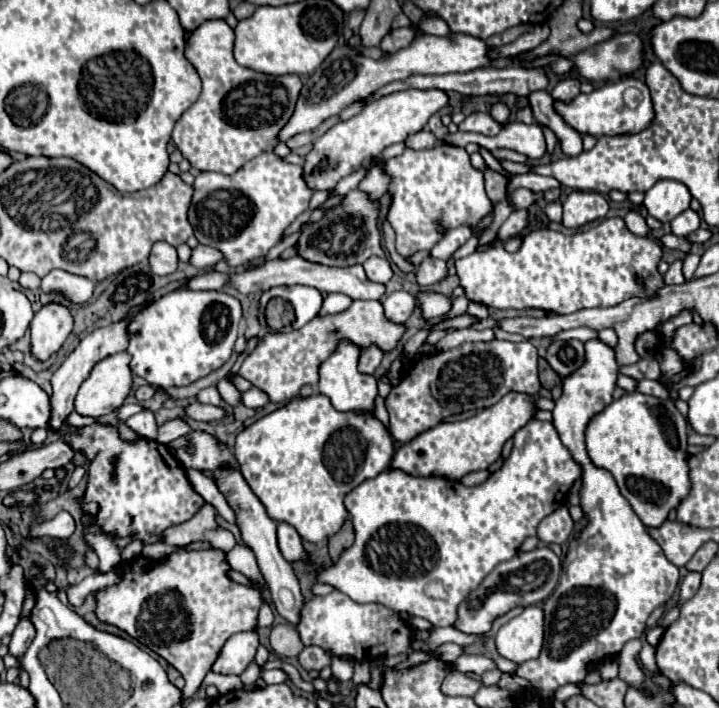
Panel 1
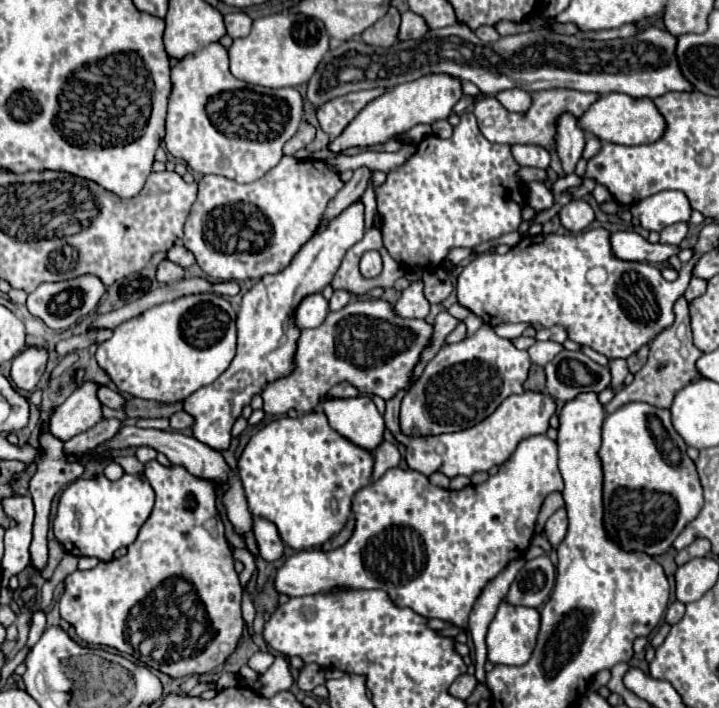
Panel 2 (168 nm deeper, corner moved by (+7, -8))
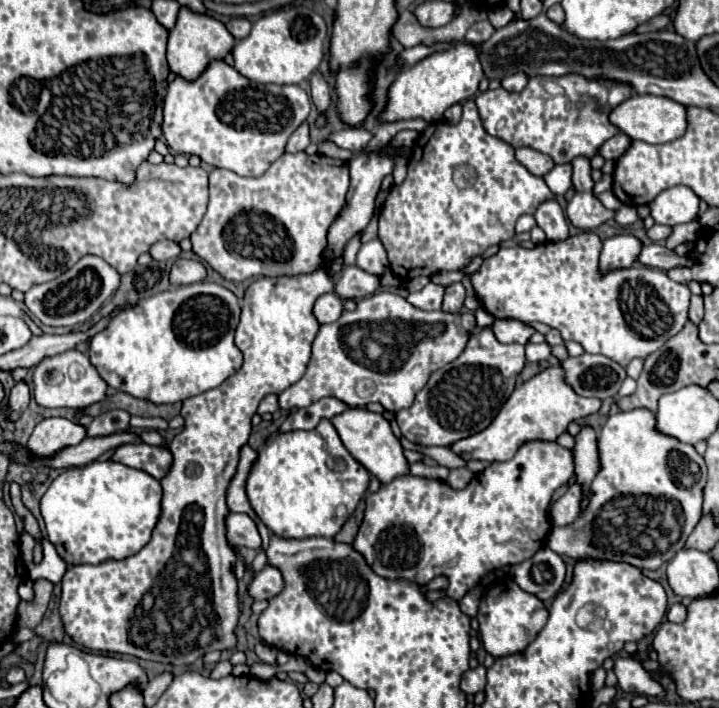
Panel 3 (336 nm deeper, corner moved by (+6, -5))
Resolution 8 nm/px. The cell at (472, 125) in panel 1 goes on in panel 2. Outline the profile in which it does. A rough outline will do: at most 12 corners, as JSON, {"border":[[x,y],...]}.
{"border":[[472,112],[374,190],[402,268],[522,224],[510,146]]}

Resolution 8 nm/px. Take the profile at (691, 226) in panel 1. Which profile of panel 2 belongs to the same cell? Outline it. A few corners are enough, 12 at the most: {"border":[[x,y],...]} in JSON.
{"border":[[686,222],[672,224],[660,232],[662,244],[680,244],[688,232]]}

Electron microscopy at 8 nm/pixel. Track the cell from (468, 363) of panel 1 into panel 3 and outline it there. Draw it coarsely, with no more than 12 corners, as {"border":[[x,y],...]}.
{"border":[[491,327],[395,413],[411,443],[453,445],[497,417],[525,347]]}

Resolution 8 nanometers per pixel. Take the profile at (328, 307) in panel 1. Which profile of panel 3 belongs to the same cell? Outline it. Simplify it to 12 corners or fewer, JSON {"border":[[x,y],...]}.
{"border":[[349,265],[335,293],[363,299],[381,289],[381,277]]}

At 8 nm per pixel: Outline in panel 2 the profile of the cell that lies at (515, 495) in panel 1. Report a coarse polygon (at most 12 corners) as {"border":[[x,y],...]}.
{"border":[[556,442],[486,482],[390,468],[352,538],[284,562],[288,596],[384,590],[468,628],[562,492]]}

